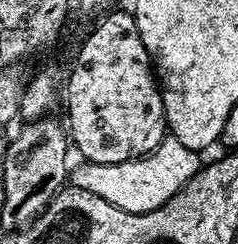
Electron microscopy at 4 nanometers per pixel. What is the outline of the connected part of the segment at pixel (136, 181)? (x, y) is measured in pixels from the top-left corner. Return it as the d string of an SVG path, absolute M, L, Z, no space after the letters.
M167 136L148 156L120 163L89 163L73 166L69 174L71 186L95 193L104 201L117 205L130 213L152 212L164 204L190 177L197 174L202 159L199 152L182 145L176 138Z

